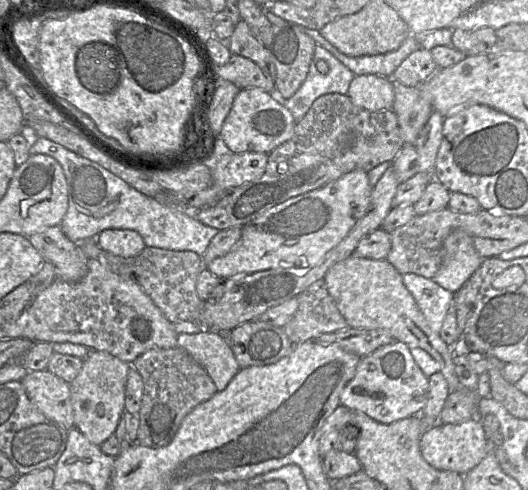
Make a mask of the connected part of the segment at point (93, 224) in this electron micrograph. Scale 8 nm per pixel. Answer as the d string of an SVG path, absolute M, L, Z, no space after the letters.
M24 124L20 134L31 147L31 154L46 154L56 159L62 166L68 185L68 210L60 224L62 232L73 242L84 239L96 239L106 229L131 229L137 231L147 247L171 251L191 251L200 257L206 251L212 238L219 230L198 221L190 210L171 204L162 204L134 189L124 180L114 175L101 165L70 151L64 146L45 137L39 137L34 129Z

